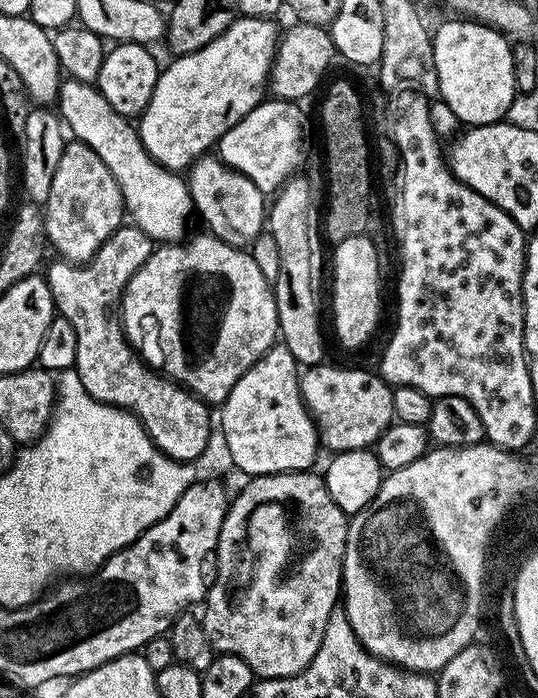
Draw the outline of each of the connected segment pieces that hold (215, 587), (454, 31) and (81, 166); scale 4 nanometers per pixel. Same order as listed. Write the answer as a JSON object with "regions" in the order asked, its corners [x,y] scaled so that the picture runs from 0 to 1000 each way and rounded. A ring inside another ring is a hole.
{"regions":[[[[586,675],[526,676],[524,679],[502,679],[500,682],[470,682],[459,689],[461,695],[446,706],[429,712],[424,723],[424,735],[413,748],[413,759],[405,765],[405,782],[401,784],[401,825],[392,831],[383,855],[387,872],[375,878],[381,895],[403,905],[416,921],[414,933],[433,940],[448,940],[465,954],[470,970],[494,974],[515,974],[526,968],[554,966],[578,948],[584,937],[591,937],[591,926],[599,926],[599,908],[606,908],[606,891],[613,880],[628,870],[628,861],[636,854],[636,827],[639,824],[639,789],[643,788],[643,765],[647,764],[649,741],[613,713],[613,702],[602,695],[600,681]]],[[[840,26],[818,42],[809,42],[803,54],[807,95],[810,96],[810,125],[816,142],[825,143],[836,158],[862,181],[888,178],[928,178],[952,155],[952,142],[963,138],[955,117],[955,89],[952,87],[954,64],[933,46],[877,26]]],[[[147,203],[121,205],[119,219],[108,232],[108,244],[100,244],[100,261],[93,261],[93,278],[80,299],[84,335],[87,348],[104,354],[113,368],[132,372],[136,378],[152,378],[165,372],[184,355],[204,341],[234,315],[230,279],[204,244],[197,244],[197,232],[167,215],[167,209]]]]}

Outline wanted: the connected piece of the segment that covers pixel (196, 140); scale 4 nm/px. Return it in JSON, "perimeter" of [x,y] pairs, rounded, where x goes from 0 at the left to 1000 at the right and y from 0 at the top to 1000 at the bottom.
{"perimeter":[[[446,23],[426,37],[413,49],[405,49],[405,54],[398,54],[398,60],[390,60],[379,69],[361,72],[344,80],[327,80],[322,92],[305,92],[294,117],[286,123],[286,135],[279,140],[279,146],[271,152],[271,158],[257,168],[257,188],[260,201],[268,205],[268,212],[279,219],[288,229],[305,241],[312,241],[318,246],[340,248],[355,241],[357,234],[381,222],[388,215],[400,213],[407,208],[409,201],[420,192],[420,186],[428,186],[442,175],[450,175],[450,169],[457,169],[457,163],[465,163],[465,158],[472,158],[472,152],[480,152],[483,145],[493,142],[494,128],[502,120],[502,105],[506,102],[506,90],[513,82],[513,64],[517,62],[517,40],[513,46],[511,27],[500,26],[465,26],[463,23]]]}

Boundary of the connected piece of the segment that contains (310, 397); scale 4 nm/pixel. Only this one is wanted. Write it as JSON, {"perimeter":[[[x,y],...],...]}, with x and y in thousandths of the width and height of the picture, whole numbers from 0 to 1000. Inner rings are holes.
{"perimeter":[[[615,519],[584,521],[559,532],[558,563],[587,606],[595,635],[604,643],[612,642],[612,649],[690,643],[706,623],[732,606],[730,552],[691,533],[677,527],[630,527]]]}

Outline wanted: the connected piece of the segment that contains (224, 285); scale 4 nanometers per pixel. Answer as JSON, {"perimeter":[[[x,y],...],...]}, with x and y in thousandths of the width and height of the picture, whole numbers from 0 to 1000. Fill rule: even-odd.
{"perimeter":[[[377,337],[348,347],[299,348],[230,413],[219,451],[230,466],[230,483],[275,526],[336,550],[381,579],[409,582],[428,559],[435,559],[435,547],[442,547],[442,542],[450,542],[450,536],[457,536],[457,530],[465,530],[465,524],[472,524],[472,519],[485,516],[515,491],[520,463],[507,408],[487,398],[487,387],[480,387],[467,360],[428,352],[398,337]],[[401,418],[416,418],[416,443],[394,476],[390,466],[372,464],[372,453],[385,450],[387,441],[379,436],[398,434]],[[372,487],[388,491],[374,504]]]}

